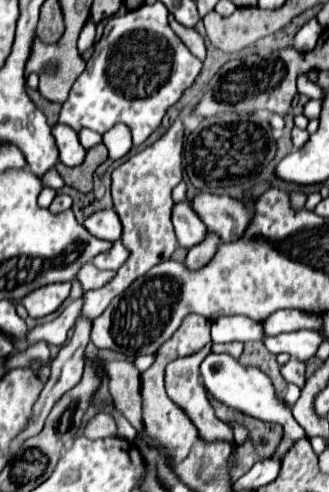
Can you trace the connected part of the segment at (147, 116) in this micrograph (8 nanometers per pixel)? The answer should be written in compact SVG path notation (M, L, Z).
M149 1L125 15L113 15L95 45L93 59L73 83L59 123L69 123L75 131L89 127L97 133L105 133L115 123L125 123L133 133L133 145L141 145L161 125L167 109L193 85L203 67L173 33L167 17L169 11L161 1Z

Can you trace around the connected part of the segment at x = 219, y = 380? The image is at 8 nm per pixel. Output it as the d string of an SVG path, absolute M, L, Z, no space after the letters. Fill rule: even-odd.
M211 353L203 359L201 363L201 377L203 377L203 383L207 387L207 391L221 403L233 407L233 409L239 409L251 417L257 417L257 419L263 419L263 421L275 421L279 423L281 427L287 429L287 443L283 443L281 447L293 447L295 441L307 437L305 429L293 419L291 415L291 409L275 395L273 391L273 385L269 379L265 379L265 373L261 373L259 369L249 369L249 367L243 367L235 357L231 357L229 353Z

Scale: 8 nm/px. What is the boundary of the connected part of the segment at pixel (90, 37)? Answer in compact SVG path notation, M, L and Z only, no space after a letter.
M87 21L81 35L79 35L79 53L83 53L87 47L91 47L95 41L95 23Z

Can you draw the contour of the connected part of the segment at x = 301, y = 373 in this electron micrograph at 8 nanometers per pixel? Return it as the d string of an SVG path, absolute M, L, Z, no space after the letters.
M289 359L281 367L281 374L287 383L295 383L297 387L305 385L305 365L301 361L297 361L297 359Z

